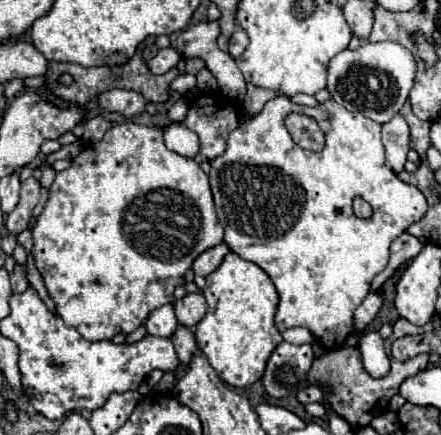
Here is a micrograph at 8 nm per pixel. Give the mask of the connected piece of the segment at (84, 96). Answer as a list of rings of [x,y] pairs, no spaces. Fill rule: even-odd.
[[[136,54],[130,64],[126,66],[94,66],[94,68],[86,68],[86,66],[80,66],[80,64],[74,64],[74,62],[66,62],[66,64],[56,64],[56,62],[50,62],[48,64],[48,90],[52,90],[56,96],[60,96],[62,100],[70,102],[70,104],[78,104],[78,106],[84,106],[86,102],[90,102],[94,96],[102,94],[102,92],[108,92],[108,90],[114,90],[114,88],[128,88],[128,90],[136,90],[140,92],[146,100],[150,102],[166,102],[168,100],[168,84],[172,82],[172,78],[178,76],[178,70],[170,70],[162,76],[154,76],[146,64],[142,62],[142,56]],[[62,74],[70,74],[74,78],[74,82],[70,86],[62,84],[60,82],[60,76]]]

